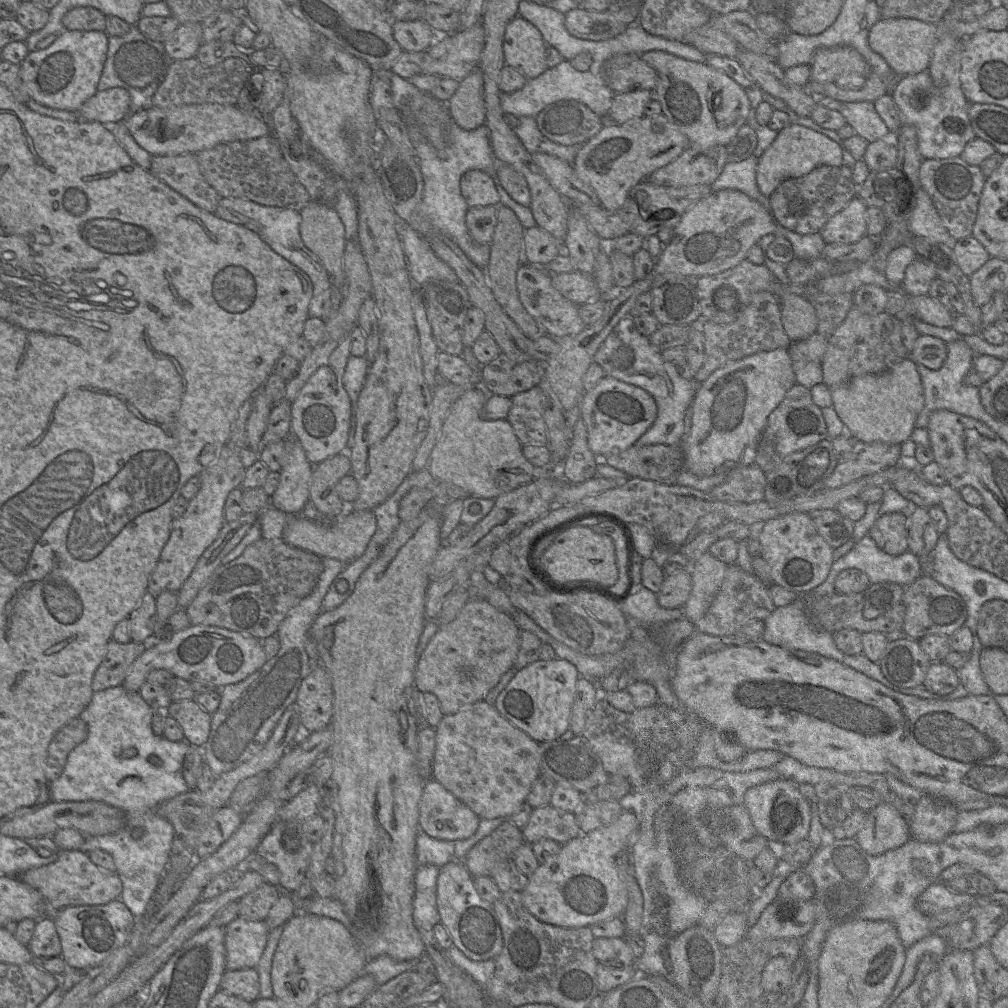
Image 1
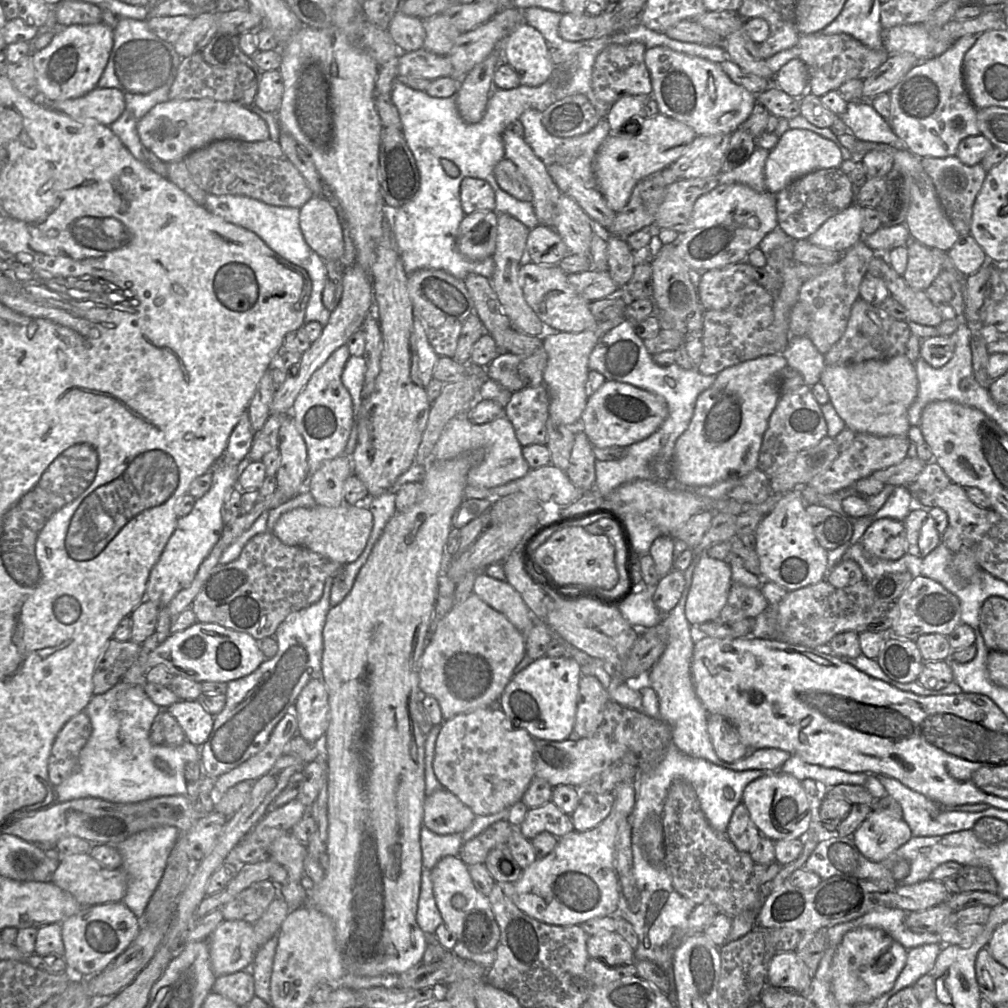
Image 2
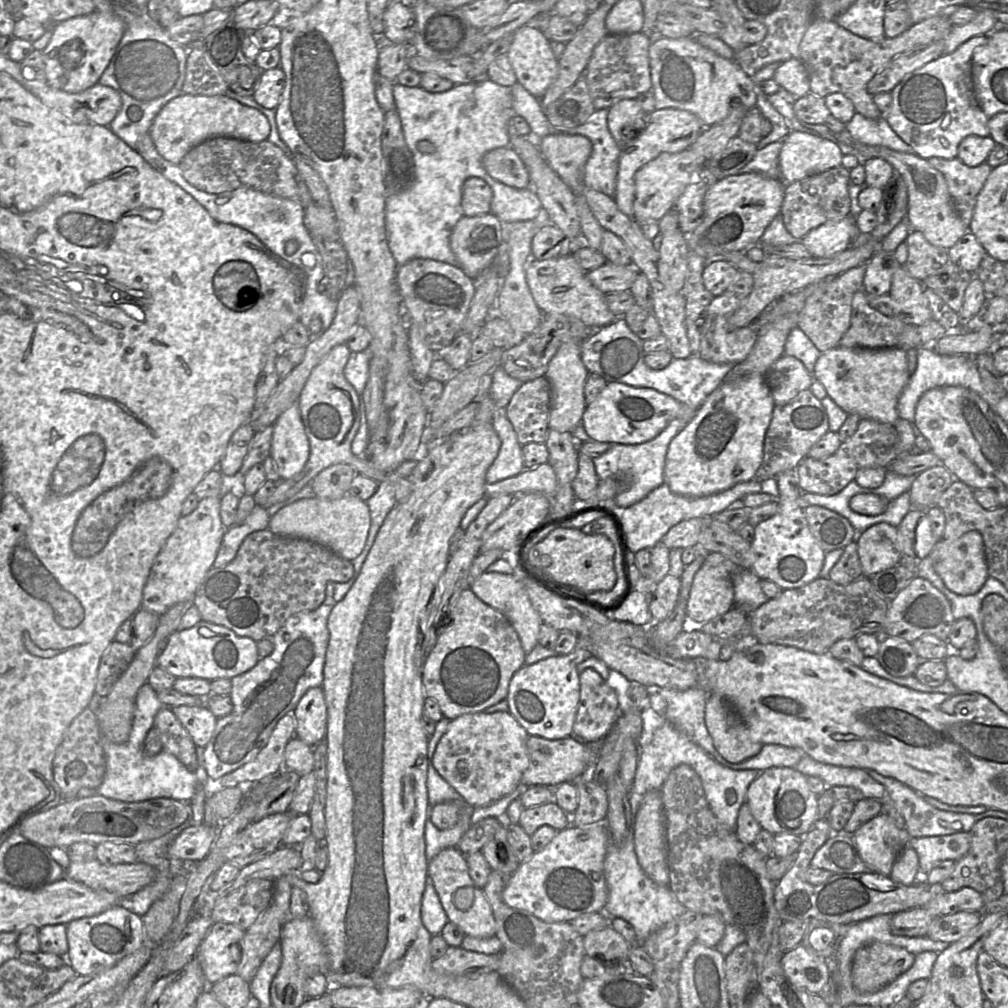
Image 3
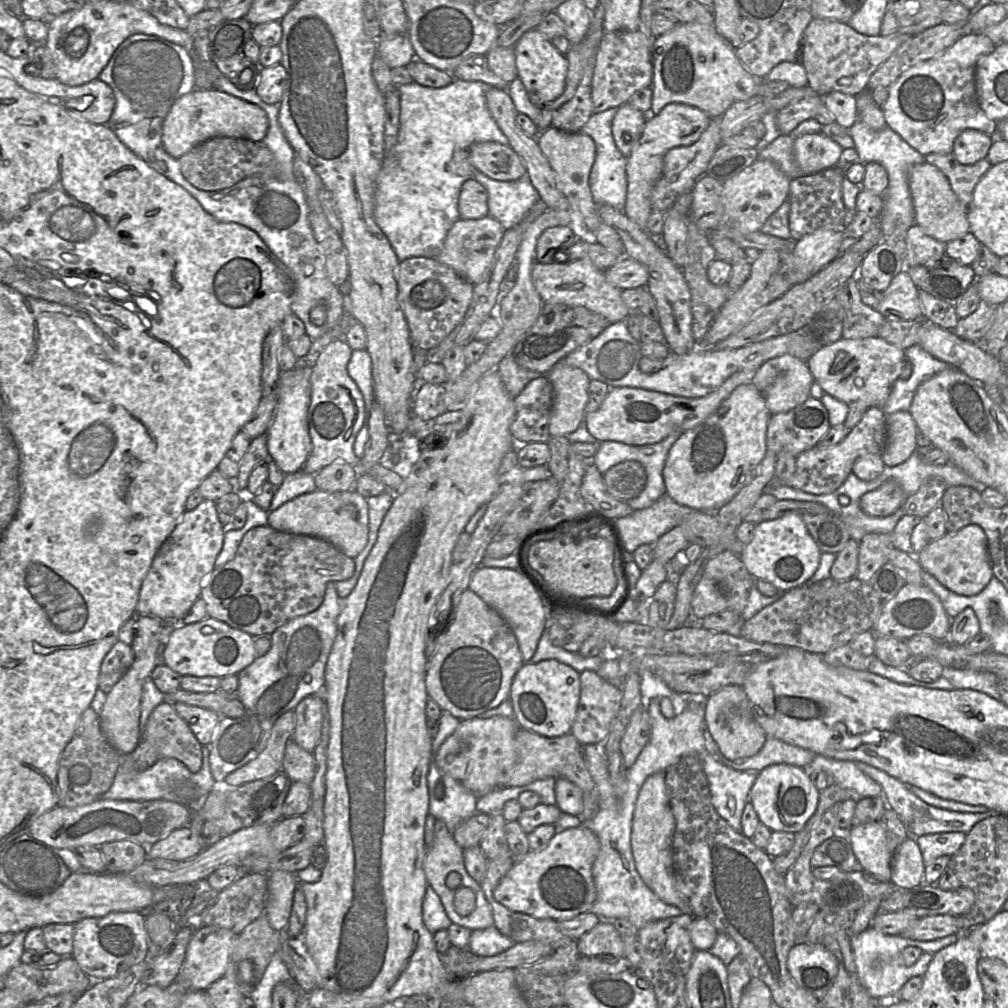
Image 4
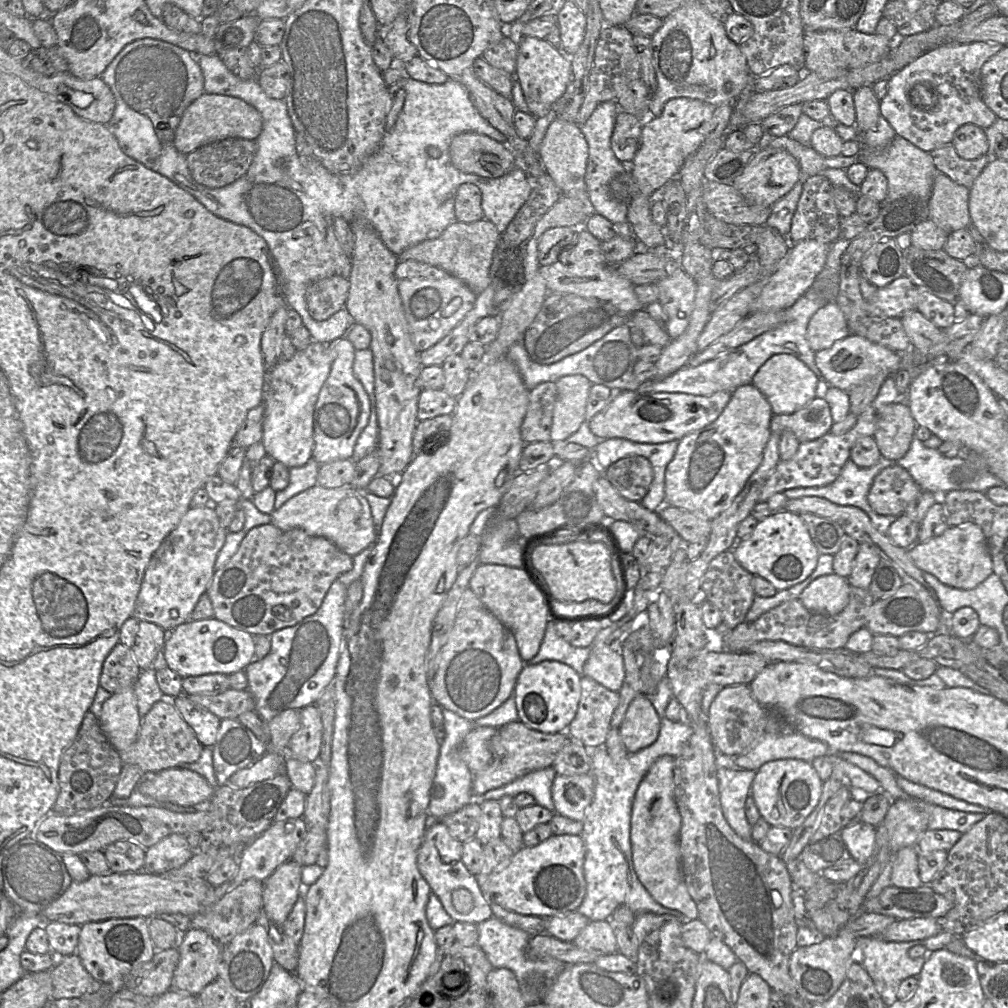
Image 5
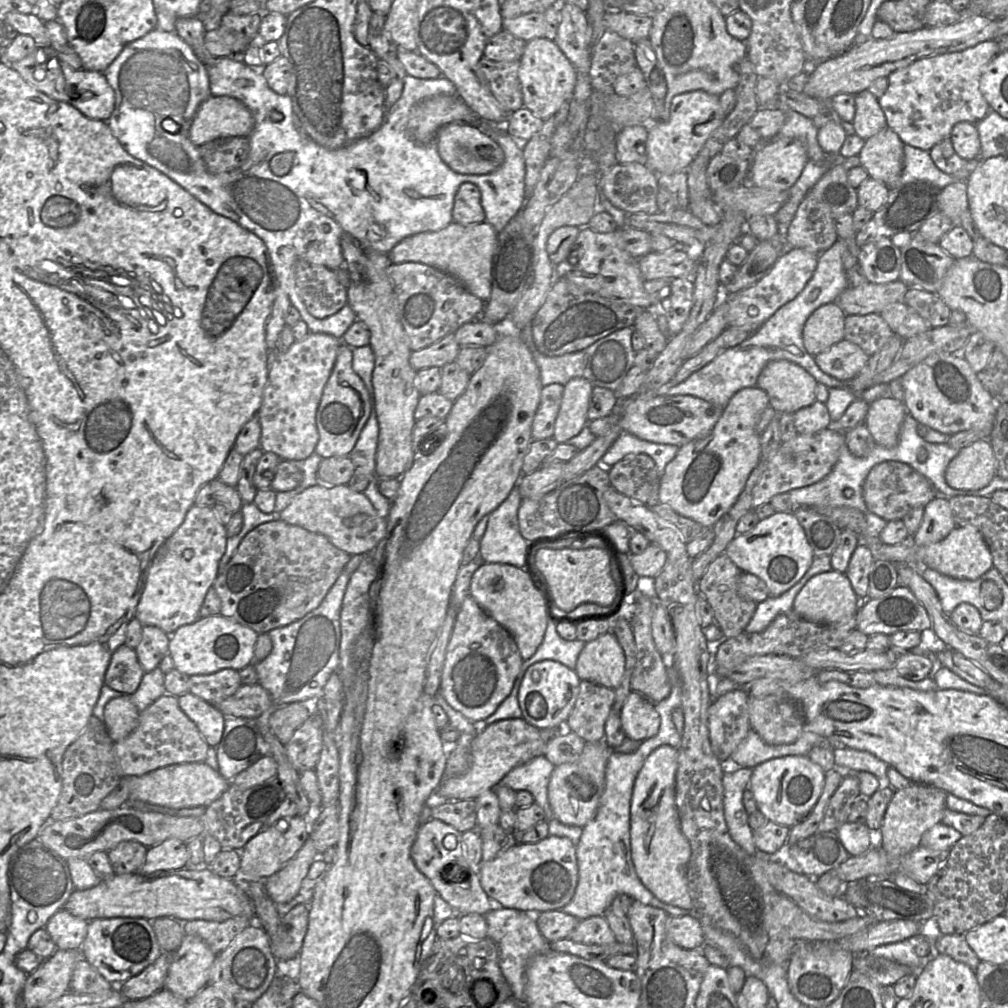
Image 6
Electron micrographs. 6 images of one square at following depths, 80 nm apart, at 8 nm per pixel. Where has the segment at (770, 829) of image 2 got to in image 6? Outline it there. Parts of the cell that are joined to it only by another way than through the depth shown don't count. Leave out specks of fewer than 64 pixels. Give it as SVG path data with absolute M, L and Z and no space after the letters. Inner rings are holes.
M785 756L770 759L753 769L748 789L754 795L758 810L776 824L793 827L804 820L823 792L826 773L808 756Z

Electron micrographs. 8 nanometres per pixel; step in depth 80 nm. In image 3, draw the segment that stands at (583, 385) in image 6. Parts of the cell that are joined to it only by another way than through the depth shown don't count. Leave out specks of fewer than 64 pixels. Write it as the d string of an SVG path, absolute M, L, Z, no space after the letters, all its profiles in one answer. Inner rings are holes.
M569 341L561 345L549 362L544 375L551 385L549 428L558 432L572 432L574 428L581 424L587 406L584 386L589 372L581 359L581 342Z

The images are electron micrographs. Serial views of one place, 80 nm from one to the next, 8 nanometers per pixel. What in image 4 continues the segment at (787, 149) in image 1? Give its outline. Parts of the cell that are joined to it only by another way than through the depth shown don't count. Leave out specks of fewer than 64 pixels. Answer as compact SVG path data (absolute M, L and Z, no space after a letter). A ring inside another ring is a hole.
M811 133L795 138L793 151L804 175L811 175L836 166L843 148L826 135Z

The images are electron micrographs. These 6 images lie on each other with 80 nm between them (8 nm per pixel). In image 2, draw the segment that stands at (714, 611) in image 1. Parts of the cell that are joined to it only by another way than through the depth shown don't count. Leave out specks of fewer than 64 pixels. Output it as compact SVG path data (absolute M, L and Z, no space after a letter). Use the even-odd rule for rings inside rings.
M732 582L725 606L719 616L712 621L732 622L745 618L755 618L768 605L761 588Z

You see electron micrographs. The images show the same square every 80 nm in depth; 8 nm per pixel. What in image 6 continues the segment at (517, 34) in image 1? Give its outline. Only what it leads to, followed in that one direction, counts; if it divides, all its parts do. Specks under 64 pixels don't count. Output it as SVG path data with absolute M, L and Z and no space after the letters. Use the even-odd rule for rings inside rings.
M546 37L528 41L519 62L518 76L523 106L545 121L554 116L566 100L571 99L577 81L577 70L556 42Z

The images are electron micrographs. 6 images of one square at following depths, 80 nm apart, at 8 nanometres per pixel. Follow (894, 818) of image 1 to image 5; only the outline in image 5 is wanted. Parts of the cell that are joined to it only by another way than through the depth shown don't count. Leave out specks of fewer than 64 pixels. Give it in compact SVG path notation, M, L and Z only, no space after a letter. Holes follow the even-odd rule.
M860 822L844 826L840 834L851 857L861 865L866 864L875 851L876 827Z

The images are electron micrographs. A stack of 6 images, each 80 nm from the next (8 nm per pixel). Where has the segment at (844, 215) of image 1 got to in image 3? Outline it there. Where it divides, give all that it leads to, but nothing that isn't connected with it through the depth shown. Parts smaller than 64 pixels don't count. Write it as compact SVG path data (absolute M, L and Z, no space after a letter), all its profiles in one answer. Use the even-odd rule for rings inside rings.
M850 214L810 230L798 241L805 245L813 258L829 258L849 248L859 233L856 216Z

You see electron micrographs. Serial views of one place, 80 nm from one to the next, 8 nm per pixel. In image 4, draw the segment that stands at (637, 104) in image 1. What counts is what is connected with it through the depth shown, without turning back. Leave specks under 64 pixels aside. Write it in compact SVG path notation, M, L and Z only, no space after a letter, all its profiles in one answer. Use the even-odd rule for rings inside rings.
M629 103L619 108L612 121L612 135L618 150L628 157L638 143L647 119L647 115Z

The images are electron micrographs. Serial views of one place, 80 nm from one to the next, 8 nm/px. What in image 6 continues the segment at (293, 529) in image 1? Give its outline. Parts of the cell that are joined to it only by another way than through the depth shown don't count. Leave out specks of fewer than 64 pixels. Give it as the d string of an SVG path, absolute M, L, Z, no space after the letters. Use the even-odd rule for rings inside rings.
M318 483L308 487L280 512L279 519L325 536L350 556L372 553L387 531L387 518L378 514L363 492L354 491L348 485L327 486Z

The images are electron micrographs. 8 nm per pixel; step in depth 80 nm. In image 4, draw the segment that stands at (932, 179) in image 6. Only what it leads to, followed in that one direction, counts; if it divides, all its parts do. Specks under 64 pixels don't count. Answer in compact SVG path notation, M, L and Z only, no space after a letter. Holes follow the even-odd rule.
M858 118L849 128L849 134L854 140L859 161L877 162L886 169L888 174L889 184L883 194L883 210L880 214L883 240L896 243L899 239L905 239L907 231L915 224L914 206L909 188L909 171L912 166L925 162L925 156L910 146L888 125L880 130L874 130Z

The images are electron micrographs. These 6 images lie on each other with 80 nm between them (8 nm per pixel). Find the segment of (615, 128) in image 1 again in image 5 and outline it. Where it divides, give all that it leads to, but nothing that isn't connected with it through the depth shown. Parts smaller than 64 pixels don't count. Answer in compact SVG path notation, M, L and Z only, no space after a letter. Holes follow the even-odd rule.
M679 97L669 100L662 114L659 117L648 116L643 121L641 144L633 160L628 165L635 183L638 186L638 194L628 204L627 220L631 225L633 236L638 241L638 251L653 249L665 243L661 228L653 221L651 205L655 198L661 198L660 189L671 179L678 176L678 173L685 164L687 158L693 154L708 138L710 120L715 106L702 100L688 97Z

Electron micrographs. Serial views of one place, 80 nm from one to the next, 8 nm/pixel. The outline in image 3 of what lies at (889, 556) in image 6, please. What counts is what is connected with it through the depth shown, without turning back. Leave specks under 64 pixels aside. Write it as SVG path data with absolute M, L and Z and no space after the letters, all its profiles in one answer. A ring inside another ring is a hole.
M969 531L955 540L939 539L929 557L945 586L958 595L967 596L977 593L989 577L983 537L978 531Z

